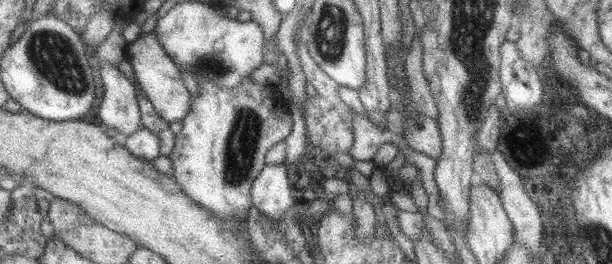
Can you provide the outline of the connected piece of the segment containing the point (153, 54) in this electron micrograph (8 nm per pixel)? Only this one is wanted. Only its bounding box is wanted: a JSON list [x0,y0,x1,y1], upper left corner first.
[127,31,193,121]

